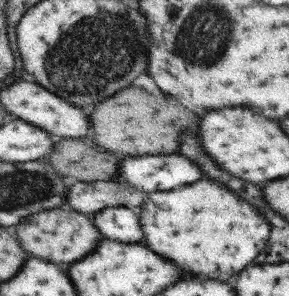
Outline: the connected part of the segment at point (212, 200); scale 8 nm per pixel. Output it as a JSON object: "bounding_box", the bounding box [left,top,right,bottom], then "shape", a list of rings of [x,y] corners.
{"bounding_box":[137,178,272,280],"shape":[[[207,178],[176,189],[148,193],[137,210],[144,231],[140,243],[152,247],[152,251],[160,250],[160,254],[182,268],[214,280],[226,280],[254,264],[252,260],[266,248],[272,230],[258,208],[246,200],[242,202],[226,184]]]}

